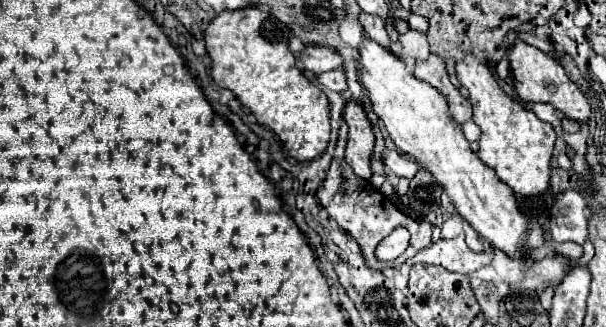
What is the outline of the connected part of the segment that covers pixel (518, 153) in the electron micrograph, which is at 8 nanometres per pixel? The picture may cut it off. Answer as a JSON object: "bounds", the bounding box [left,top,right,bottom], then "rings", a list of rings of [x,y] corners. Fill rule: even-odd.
{"bounds":[457,52,555,196],"rings":[[[471,52],[457,62],[457,78],[469,90],[473,120],[481,128],[477,152],[481,162],[493,168],[497,178],[521,196],[543,194],[549,188],[549,162],[555,144],[555,130],[551,124],[539,120],[531,110],[525,110],[517,100],[513,100],[495,80],[489,66],[477,60]]]}

